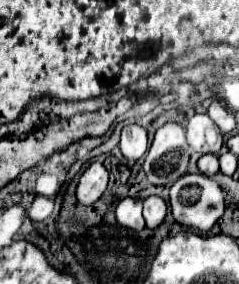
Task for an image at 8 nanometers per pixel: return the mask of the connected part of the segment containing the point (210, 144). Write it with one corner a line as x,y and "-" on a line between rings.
195,115
187,123
187,143
201,155
217,155
223,145
223,133
217,129
217,125
213,125
213,121
209,121
207,115

